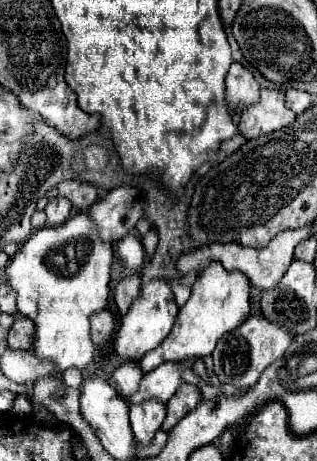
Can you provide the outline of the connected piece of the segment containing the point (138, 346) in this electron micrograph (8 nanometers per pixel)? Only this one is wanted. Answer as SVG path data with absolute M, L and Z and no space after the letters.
M162 278L150 280L148 284L142 286L138 298L130 304L130 310L122 316L122 326L114 340L116 354L124 360L138 362L146 352L158 348L166 340L166 336L170 334L170 330L174 326L176 314L178 314L178 306L176 306L176 300L174 300L174 294L172 294L168 282Z

